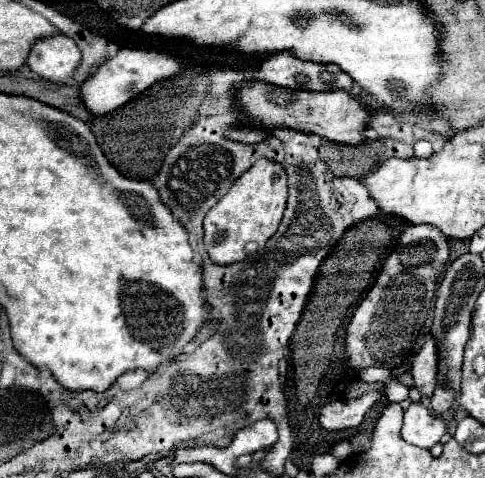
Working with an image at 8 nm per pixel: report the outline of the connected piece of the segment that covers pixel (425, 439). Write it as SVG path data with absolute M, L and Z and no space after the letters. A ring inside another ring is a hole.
M411 404L405 410L401 436L405 442L429 450L441 440L443 434L447 434L447 428L449 424L443 418L435 416L431 410L427 410L423 404Z

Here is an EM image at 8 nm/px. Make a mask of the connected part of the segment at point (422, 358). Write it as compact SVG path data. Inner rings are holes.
M427 338L421 350L417 352L413 364L411 364L411 376L413 386L423 394L431 396L435 388L435 376L437 376L437 348L435 340Z

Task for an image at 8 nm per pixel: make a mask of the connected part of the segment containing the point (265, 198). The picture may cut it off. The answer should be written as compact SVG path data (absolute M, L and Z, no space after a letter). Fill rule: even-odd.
M267 158L257 160L231 190L207 212L203 220L203 242L211 262L229 266L245 260L265 246L265 242L277 232L287 204L287 174L281 164Z

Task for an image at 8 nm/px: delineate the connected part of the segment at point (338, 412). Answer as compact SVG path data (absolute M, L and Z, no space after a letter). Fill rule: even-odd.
M369 392L357 400L337 400L329 402L319 412L319 424L325 430L345 430L357 428L365 416L365 412L383 398L383 392Z

